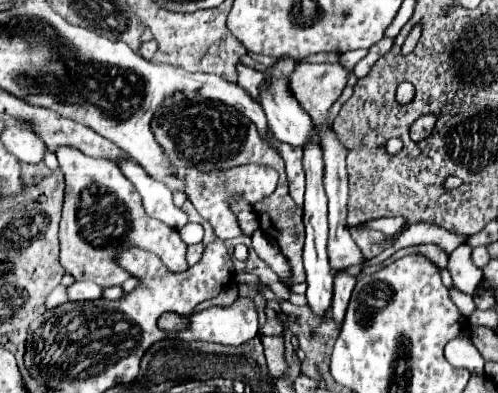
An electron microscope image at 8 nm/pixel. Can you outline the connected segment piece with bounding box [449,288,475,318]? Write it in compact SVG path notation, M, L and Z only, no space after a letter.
M449 288L449 296L453 298L455 306L457 306L459 310L463 310L463 316L465 316L465 318L469 318L469 316L475 312L475 302L473 302L473 298L471 298L469 294L465 294L465 292L457 290L457 288Z

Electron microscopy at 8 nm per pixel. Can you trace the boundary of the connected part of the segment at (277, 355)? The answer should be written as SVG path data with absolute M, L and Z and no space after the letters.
M263 336L263 348L265 348L265 358L269 364L269 370L273 376L281 376L285 370L285 358L283 358L283 338L281 336Z

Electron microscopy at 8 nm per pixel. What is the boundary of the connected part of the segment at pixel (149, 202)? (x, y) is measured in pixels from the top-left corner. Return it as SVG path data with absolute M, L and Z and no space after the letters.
M121 158L121 162L117 162L117 166L133 182L137 192L141 194L143 204L145 204L145 212L151 218L157 218L175 230L181 230L189 222L189 216L173 204L171 190L165 188L163 182L149 178L149 174L145 174L145 170L137 162L133 162L131 158Z

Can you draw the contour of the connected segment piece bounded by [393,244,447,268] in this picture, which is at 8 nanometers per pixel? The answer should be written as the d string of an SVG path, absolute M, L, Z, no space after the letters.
M425 244L425 246L411 246L411 248L397 250L397 252L393 254L393 260L401 258L401 256L405 256L405 254L425 254L425 256L427 256L429 260L433 260L437 266L447 268L447 254L445 254L441 248L433 246L433 244Z

